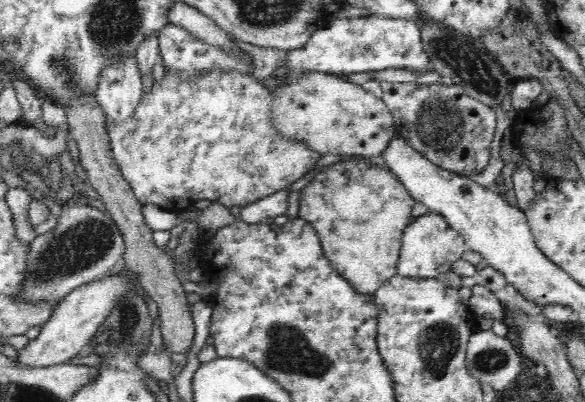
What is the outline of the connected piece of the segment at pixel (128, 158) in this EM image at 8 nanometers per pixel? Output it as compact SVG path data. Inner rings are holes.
M165 66L163 78L161 80L154 80L151 90L141 95L141 100L137 103L133 114L118 119L107 117L104 123L114 164L119 169L121 176L133 189L136 199L142 206L154 204L162 209L179 214L187 210L198 200L203 199L209 199L213 203L219 203L226 207L249 206L249 204L253 204L253 202L257 202L269 196L269 194L291 186L293 182L297 182L299 178L303 178L305 172L315 169L317 162L321 160L321 153L307 145L304 139L285 137L281 134L276 128L276 123L273 122L275 117L276 113L273 110L273 92L263 84L263 81L253 78L251 74L241 73L235 69L221 70L215 68L202 70L197 74L189 74L185 73L185 71Z

